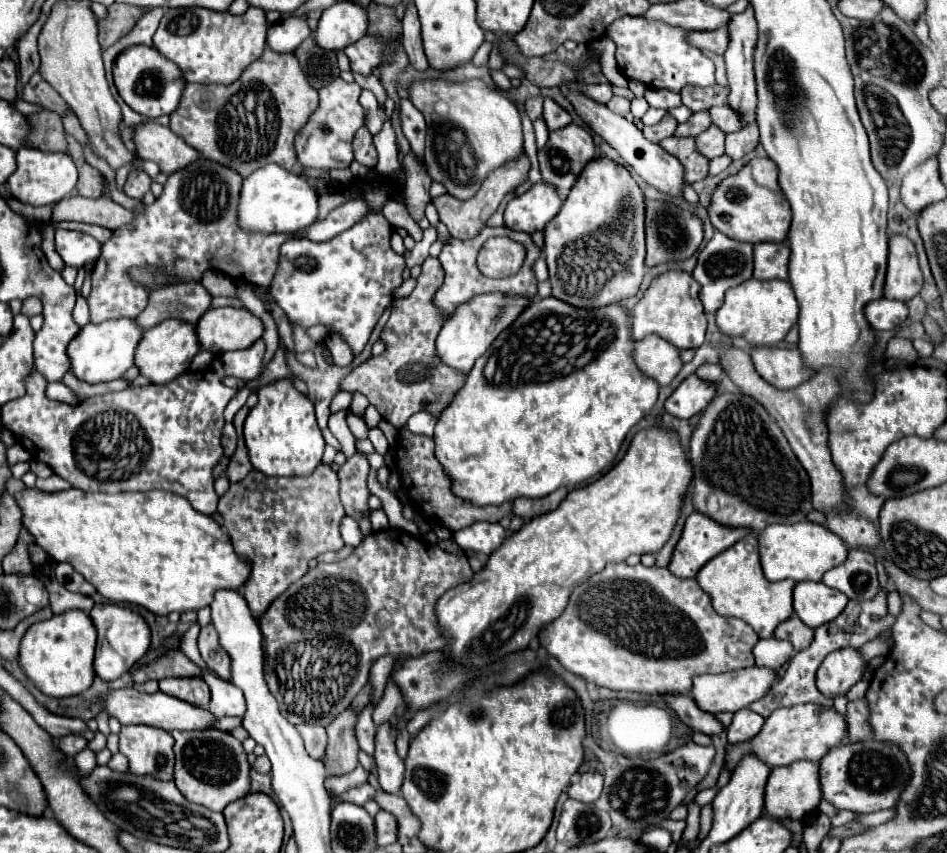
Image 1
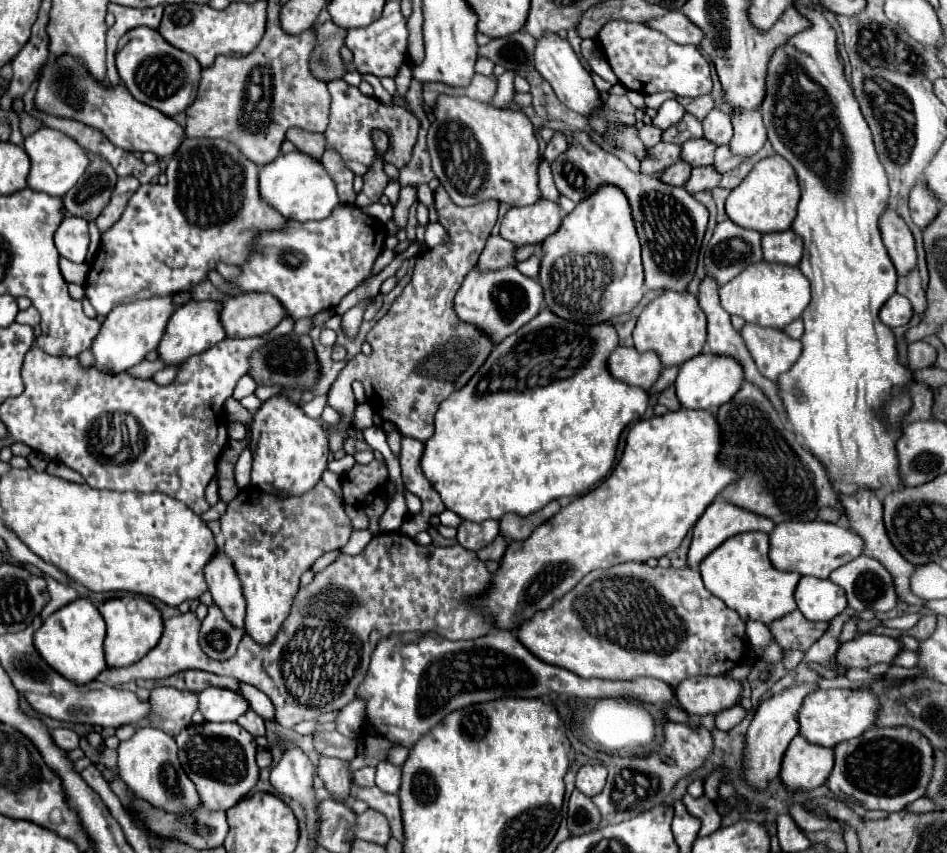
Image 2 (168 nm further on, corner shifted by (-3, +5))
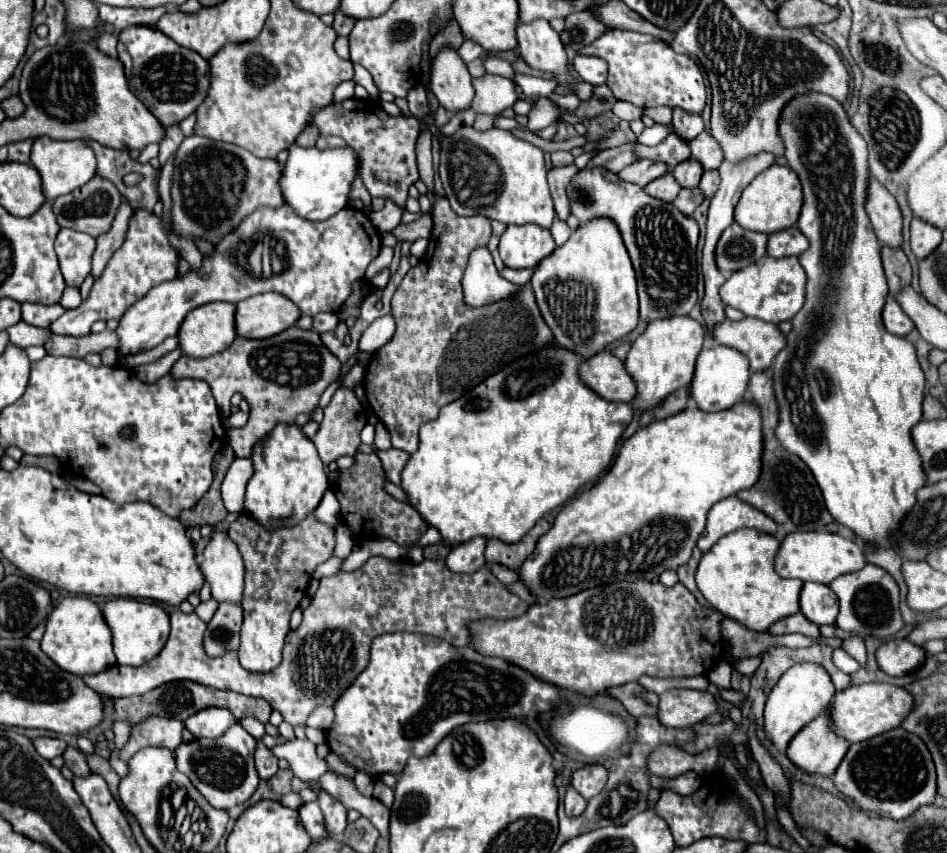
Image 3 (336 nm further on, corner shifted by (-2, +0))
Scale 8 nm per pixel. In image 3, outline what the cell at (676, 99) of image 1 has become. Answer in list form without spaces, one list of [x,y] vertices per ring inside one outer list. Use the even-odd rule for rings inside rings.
[[[651,107],[651,109],[645,109],[645,115],[649,115],[655,123],[669,123],[671,121],[669,107]]]

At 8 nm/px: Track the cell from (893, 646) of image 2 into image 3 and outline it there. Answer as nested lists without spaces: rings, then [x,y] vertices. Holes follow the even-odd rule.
[[[891,639],[877,647],[875,659],[887,675],[901,677],[925,661],[925,651],[907,639]]]

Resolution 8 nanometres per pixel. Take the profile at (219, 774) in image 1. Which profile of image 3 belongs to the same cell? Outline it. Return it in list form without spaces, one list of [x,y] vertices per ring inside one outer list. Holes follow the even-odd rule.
[[[235,723],[217,739],[195,739],[191,743],[181,743],[175,749],[177,769],[189,777],[197,791],[215,809],[229,809],[245,803],[259,785],[259,775],[253,765],[255,745],[257,739],[253,739],[239,723]]]

